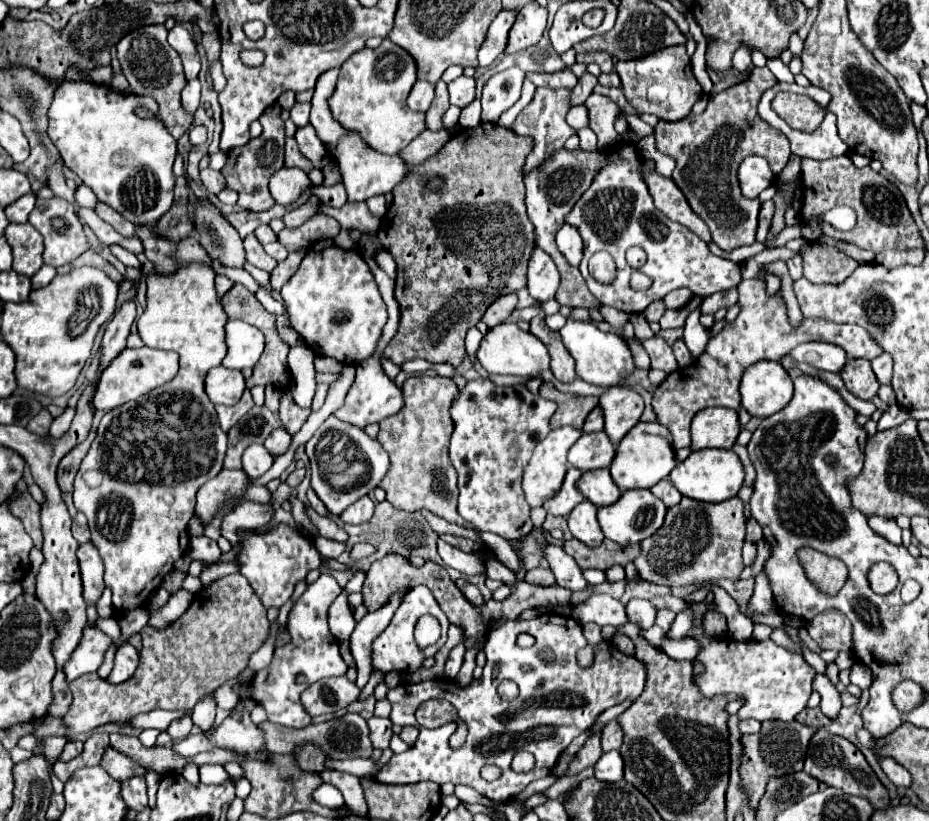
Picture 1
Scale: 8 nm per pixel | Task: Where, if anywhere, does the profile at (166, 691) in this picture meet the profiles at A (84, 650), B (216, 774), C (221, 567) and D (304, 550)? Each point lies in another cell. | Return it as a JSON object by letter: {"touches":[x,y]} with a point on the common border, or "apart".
{"A":{"touches":[82,674]},"B":"apart","C":{"touches":[221,578]},"D":{"touches":[253,590]}}

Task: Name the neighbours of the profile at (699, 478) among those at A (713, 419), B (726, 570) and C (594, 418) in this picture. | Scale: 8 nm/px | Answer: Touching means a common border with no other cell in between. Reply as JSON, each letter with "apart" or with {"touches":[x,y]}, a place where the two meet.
{"A":{"touches":[712,447]},"B":{"touches":[708,502]},"C":"apart"}

